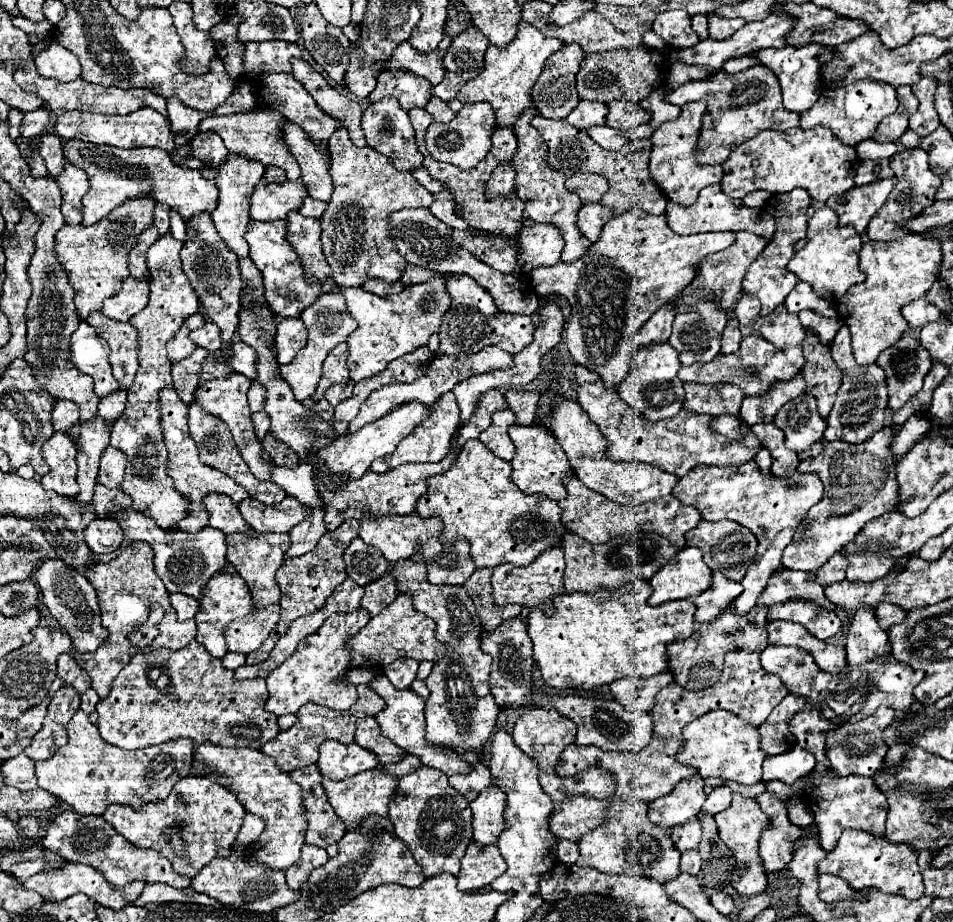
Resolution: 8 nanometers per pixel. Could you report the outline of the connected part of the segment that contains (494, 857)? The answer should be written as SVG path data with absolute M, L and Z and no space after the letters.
M470 843L466 855L462 857L462 867L458 873L458 889L460 891L476 891L488 887L496 877L506 871L504 857L498 847L480 847Z

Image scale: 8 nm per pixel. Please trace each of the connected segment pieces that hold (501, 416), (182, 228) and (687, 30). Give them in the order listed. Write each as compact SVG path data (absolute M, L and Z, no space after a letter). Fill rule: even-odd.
M510 409L496 411L492 415L492 423L486 431L480 433L480 441L500 459L510 461L514 455L514 443L508 437L508 427L516 423L516 415Z
M174 211L170 213L170 233L172 233L172 237L174 239L178 239L178 241L186 241L186 223L184 221L180 221L180 215L176 215Z
M666 11L666 13L658 13L652 29L672 49L694 47L700 41L698 35L694 33L692 25L690 25L690 15L686 11Z

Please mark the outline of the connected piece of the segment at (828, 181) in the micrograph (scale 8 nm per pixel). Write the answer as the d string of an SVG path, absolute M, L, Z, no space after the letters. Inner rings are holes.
M794 127L794 129L786 129L786 131L762 131L760 135L748 139L746 143L742 143L740 147L736 147L730 157L726 159L724 167L724 179L722 179L722 189L728 197L734 199L744 199L748 193L752 191L768 191L768 193L786 193L792 191L796 187L802 187L810 193L810 197L814 201L826 203L828 197L832 195L842 195L848 189L854 187L854 171L858 165L858 155L854 147L844 147L844 143L840 143L840 139L836 139L832 135L830 129L826 127L812 127L808 131Z

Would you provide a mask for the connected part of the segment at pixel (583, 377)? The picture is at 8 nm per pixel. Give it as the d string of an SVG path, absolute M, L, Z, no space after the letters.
M576 367L576 381L578 381L578 385L584 385L584 383L596 383L596 381L600 381L600 377L596 375L596 373L592 373L592 371L588 371L586 367Z

